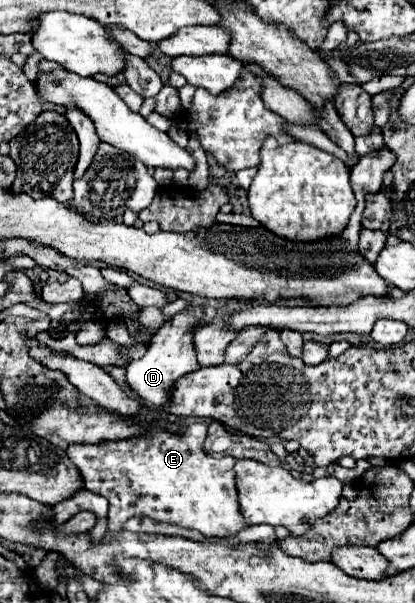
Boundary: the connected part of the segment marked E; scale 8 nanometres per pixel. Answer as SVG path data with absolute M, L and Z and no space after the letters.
M192 423L176 433L166 429L152 429L150 433L136 435L124 441L104 441L96 445L70 445L66 451L72 463L84 477L86 489L104 495L110 501L108 509L108 537L124 531L124 523L130 517L150 517L156 523L178 525L184 529L200 531L204 537L232 537L244 527L248 527L240 505L236 489L236 457L212 457L202 445L206 439L206 423Z

